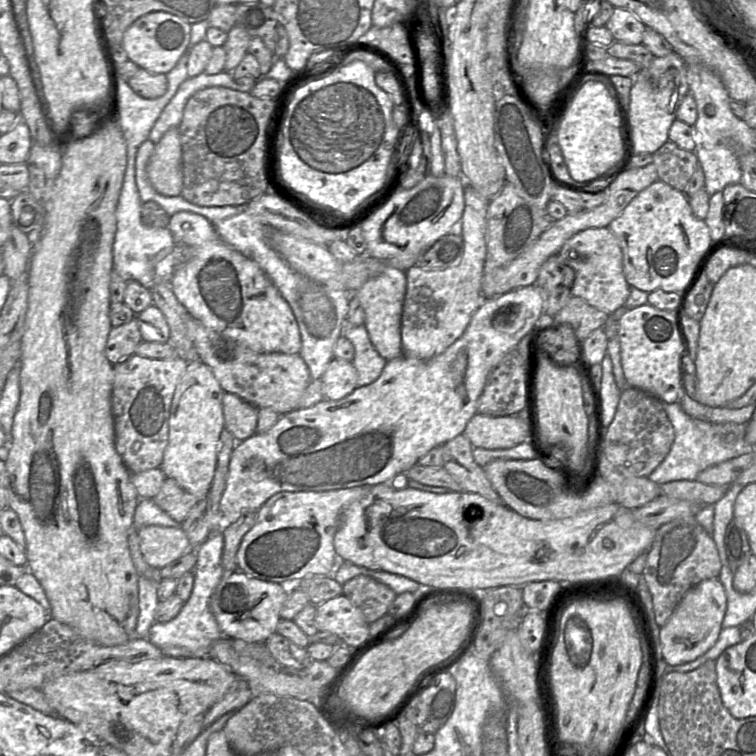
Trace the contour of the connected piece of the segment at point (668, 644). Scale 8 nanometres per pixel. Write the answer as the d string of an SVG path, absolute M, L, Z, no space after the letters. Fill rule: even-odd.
M718 578L703 580L682 597L671 617L660 629L662 655L668 665L675 666L695 660L717 641L726 612L727 598Z

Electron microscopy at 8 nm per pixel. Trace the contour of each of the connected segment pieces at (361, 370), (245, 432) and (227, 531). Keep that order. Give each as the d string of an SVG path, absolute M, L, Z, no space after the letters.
M345 318L341 336L349 339L355 349L352 364L358 375L357 387L373 383L381 375L387 360L380 356L372 345L364 324L354 326Z
M224 393L222 406L224 428L237 443L256 434L259 408L232 393Z
M257 512L245 513L239 519L231 524L224 524L222 533L224 546L221 563L224 570L224 576L238 569L237 551L244 535L253 527L256 521Z

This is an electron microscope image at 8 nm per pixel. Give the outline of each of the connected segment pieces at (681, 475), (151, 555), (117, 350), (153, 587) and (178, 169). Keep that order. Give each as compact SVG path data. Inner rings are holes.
M685 413L684 416L685 418L670 420L674 429L674 441L665 459L648 476L649 480L658 485L680 480L696 480L697 475L706 468L739 456L732 446L724 446L719 436L700 430L696 425L696 420L700 419Z
M149 525L137 529L137 535L145 561L150 566L160 570L183 557L188 550L195 549L191 546L186 533L180 527Z
M134 317L129 323L111 328L105 348L106 357L112 365L116 365L136 354L141 341L139 322Z
M139 576L139 615L136 625L136 636L141 639L148 639L150 629L155 623L155 612L159 604L157 588L158 583L144 576Z
M178 127L169 129L155 144L146 170L156 192L170 197L181 195L183 188L182 146Z

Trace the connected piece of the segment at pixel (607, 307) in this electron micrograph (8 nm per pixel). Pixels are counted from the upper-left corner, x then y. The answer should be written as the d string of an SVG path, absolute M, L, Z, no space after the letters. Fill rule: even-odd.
M609 227L589 228L568 239L558 253L562 263L575 274L571 295L580 297L592 307L611 315L624 305L630 285L623 274L623 253L619 241Z

